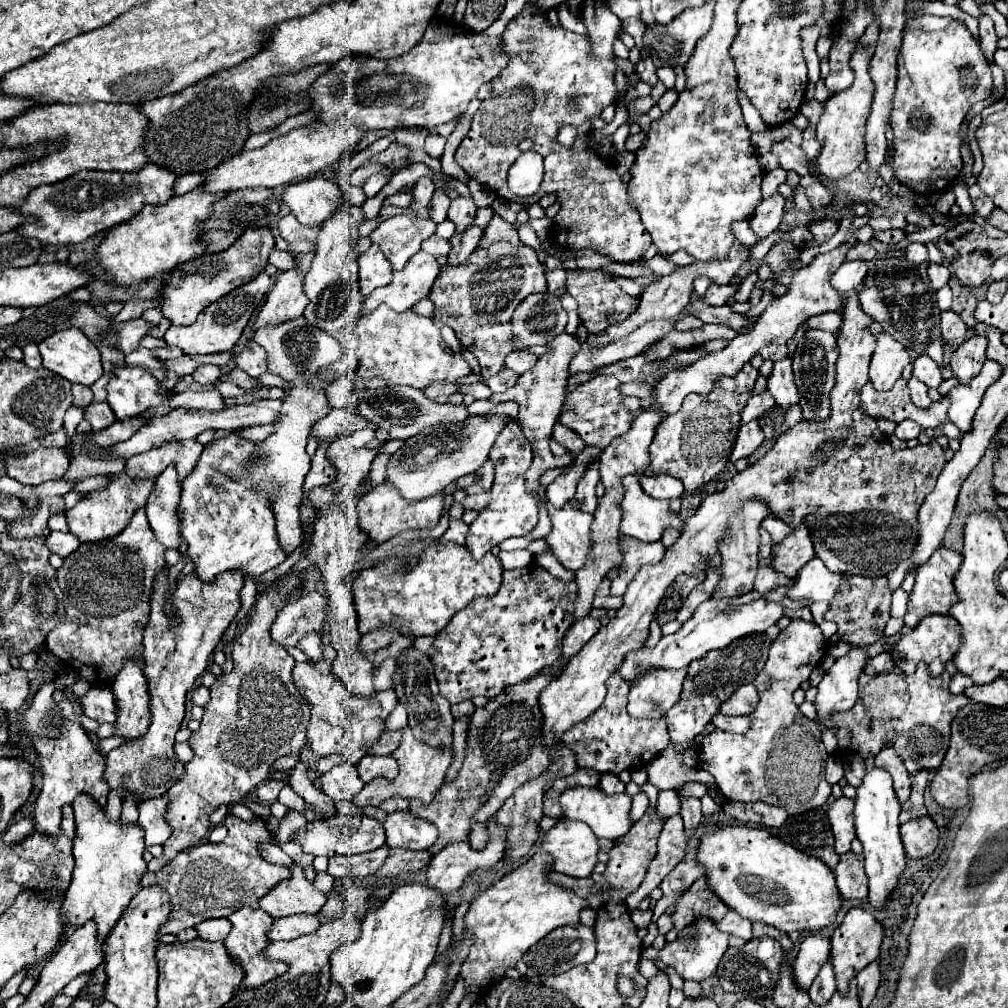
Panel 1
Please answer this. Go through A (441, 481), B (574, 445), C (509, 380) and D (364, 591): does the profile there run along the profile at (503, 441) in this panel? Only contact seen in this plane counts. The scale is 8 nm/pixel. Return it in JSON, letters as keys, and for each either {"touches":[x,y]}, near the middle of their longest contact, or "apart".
{"A":{"touches":[495,440]},"B":"apart","C":"apart","D":{"touches":[473,555]}}

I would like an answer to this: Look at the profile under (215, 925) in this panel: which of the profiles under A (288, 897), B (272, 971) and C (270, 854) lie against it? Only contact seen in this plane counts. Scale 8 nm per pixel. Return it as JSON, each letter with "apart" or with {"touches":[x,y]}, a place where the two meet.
{"A":"apart","B":{"touches":[230,930]},"C":"apart"}

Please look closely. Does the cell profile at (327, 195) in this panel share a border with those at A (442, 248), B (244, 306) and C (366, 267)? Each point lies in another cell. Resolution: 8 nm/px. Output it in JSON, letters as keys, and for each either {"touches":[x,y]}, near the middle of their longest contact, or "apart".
{"A":"apart","B":"apart","C":"apart"}

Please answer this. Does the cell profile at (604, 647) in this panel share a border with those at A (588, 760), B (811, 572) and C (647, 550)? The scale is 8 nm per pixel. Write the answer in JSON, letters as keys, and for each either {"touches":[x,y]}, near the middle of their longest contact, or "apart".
{"A":{"touches":[593,711]},"B":{"touches":[826,566]},"C":{"touches":[640,568]}}

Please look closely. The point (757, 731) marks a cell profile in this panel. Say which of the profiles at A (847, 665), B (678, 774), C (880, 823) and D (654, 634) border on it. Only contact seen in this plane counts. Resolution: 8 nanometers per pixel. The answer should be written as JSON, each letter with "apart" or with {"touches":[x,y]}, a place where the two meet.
{"A":{"touches":[817,723]},"B":{"touches":[710,773]},"C":"apart","D":"apart"}

